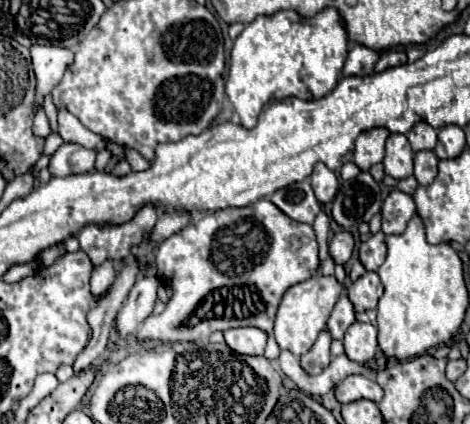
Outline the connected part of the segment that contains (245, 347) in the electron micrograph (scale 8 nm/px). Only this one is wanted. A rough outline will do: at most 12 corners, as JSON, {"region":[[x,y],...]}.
{"region":[[258,327],[224,331],[240,355],[264,355],[268,335]]}

